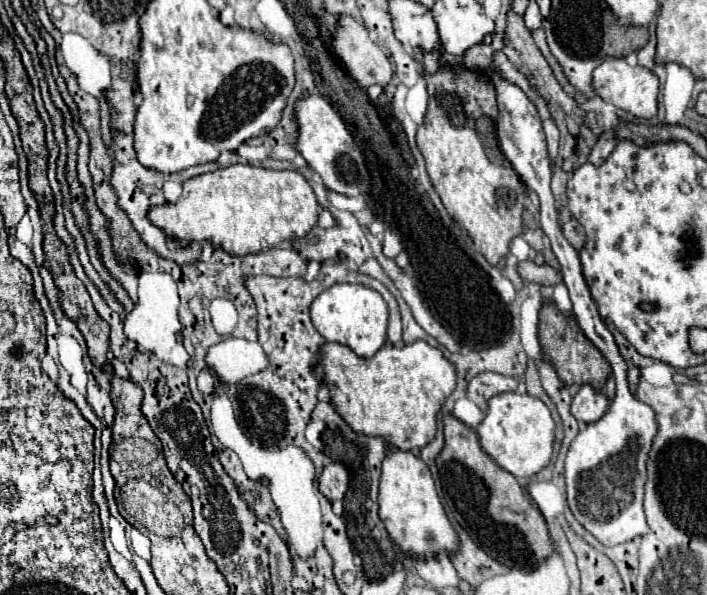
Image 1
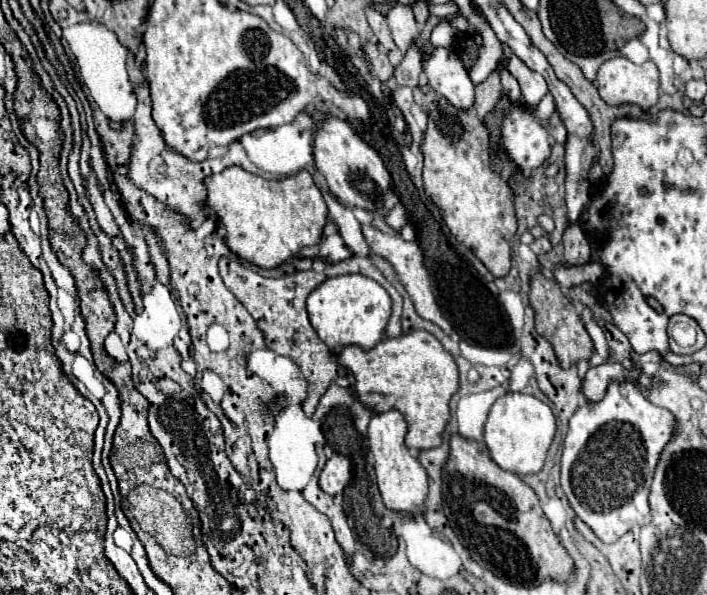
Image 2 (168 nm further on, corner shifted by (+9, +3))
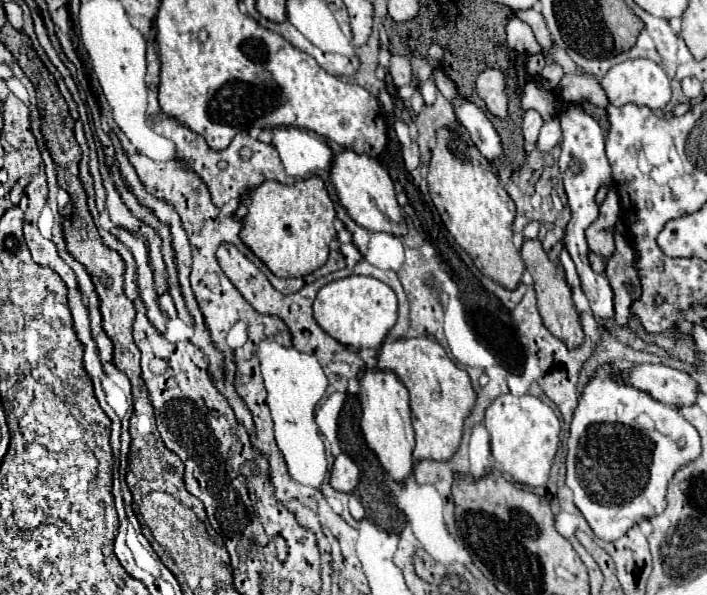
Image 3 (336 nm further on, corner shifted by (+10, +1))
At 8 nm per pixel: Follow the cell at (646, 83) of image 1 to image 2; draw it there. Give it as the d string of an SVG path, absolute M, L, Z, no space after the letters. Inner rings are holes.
M625 57L609 59L597 73L599 93L607 103L633 103L649 111L659 101L659 69L653 61L635 65Z

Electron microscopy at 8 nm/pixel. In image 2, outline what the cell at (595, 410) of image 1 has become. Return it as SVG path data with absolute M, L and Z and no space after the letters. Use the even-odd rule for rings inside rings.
M601 363L597 367L591 367L583 379L583 393L589 401L593 399L601 399L605 395L605 389L609 383L613 381L631 381L633 385L641 387L639 383L641 377L641 367L639 365L631 365L631 367L623 367L621 363Z

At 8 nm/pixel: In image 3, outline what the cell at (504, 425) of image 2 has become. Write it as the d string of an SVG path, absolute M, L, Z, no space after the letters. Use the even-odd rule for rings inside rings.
M510 393L500 395L486 409L486 429L490 433L492 457L500 463L504 473L508 473L514 481L530 487L540 487L546 483L560 441L558 417L546 403L532 395L518 399Z

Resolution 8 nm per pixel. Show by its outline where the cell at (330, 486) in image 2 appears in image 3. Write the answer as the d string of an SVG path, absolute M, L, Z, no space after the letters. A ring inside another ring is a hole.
M340 453L336 459L334 459L334 465L332 465L332 471L330 471L330 485L336 489L336 491L344 491L344 493L350 493L356 485L358 485L358 477L360 477L360 471L356 467L356 463Z

